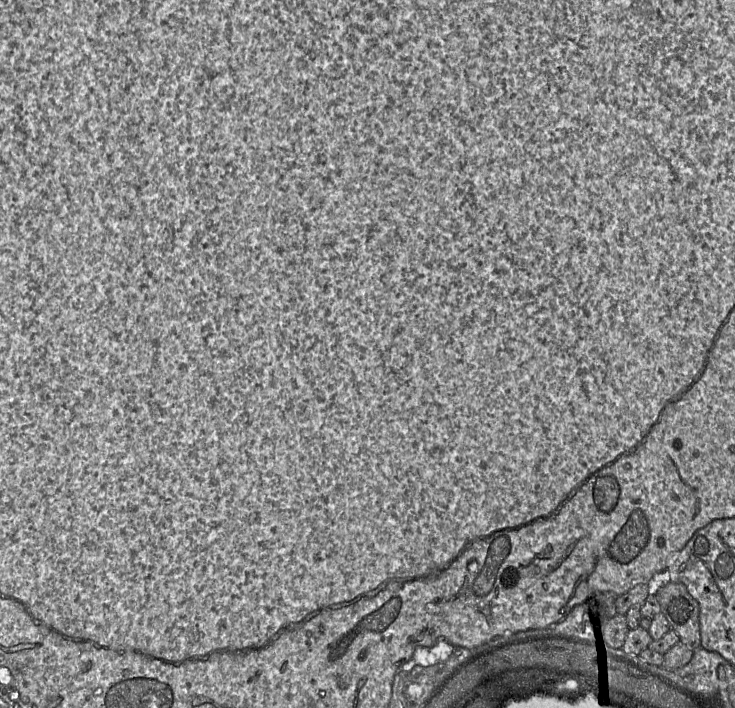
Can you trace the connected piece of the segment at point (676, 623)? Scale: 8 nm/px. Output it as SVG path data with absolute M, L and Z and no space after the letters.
M669 581L658 589L656 595L661 613L668 620L671 629L679 635L680 641L692 649L701 647L699 603L689 594L686 586L682 583Z

